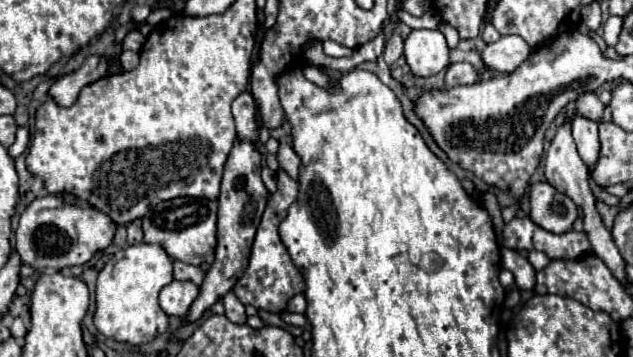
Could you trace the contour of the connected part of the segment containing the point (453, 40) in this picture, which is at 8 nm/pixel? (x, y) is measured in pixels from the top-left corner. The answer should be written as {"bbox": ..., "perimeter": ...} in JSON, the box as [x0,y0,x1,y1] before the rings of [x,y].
{"bbox":[438,22,459,49],"perimeter":[[[442,22],[439,25],[438,30],[442,32],[443,35],[445,36],[447,45],[449,46],[450,49],[454,49],[457,47],[459,43],[459,34],[454,27],[450,26],[447,23]]]}

